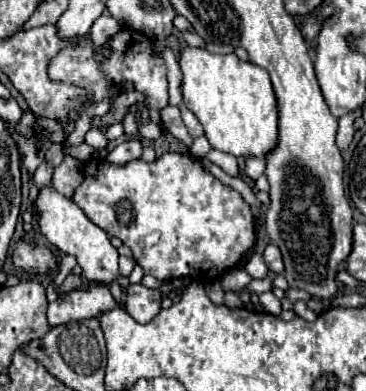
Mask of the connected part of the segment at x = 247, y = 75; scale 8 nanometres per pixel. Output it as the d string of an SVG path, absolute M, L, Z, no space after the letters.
M185 46L179 66L183 72L183 104L199 118L209 144L233 156L263 158L277 142L277 100L269 74L239 60L235 54L211 54L207 48Z

